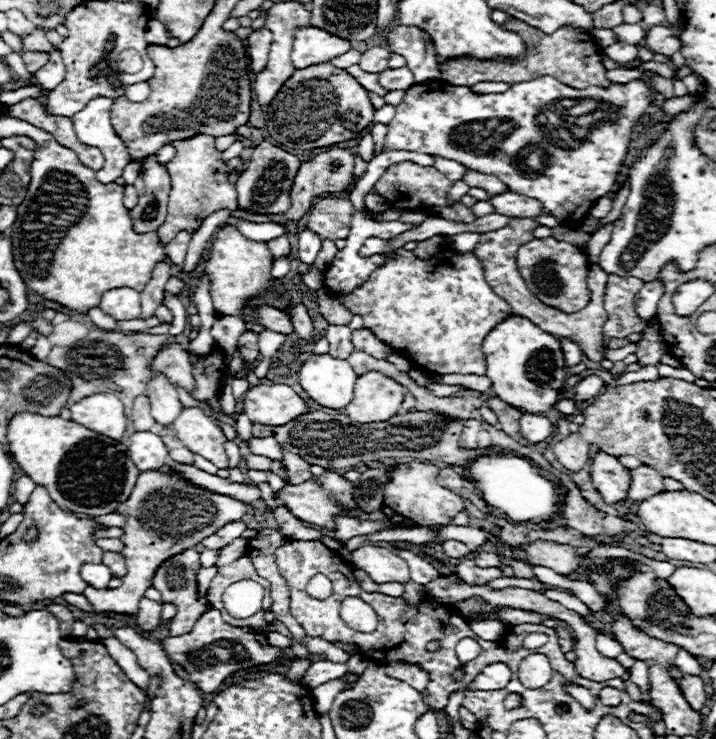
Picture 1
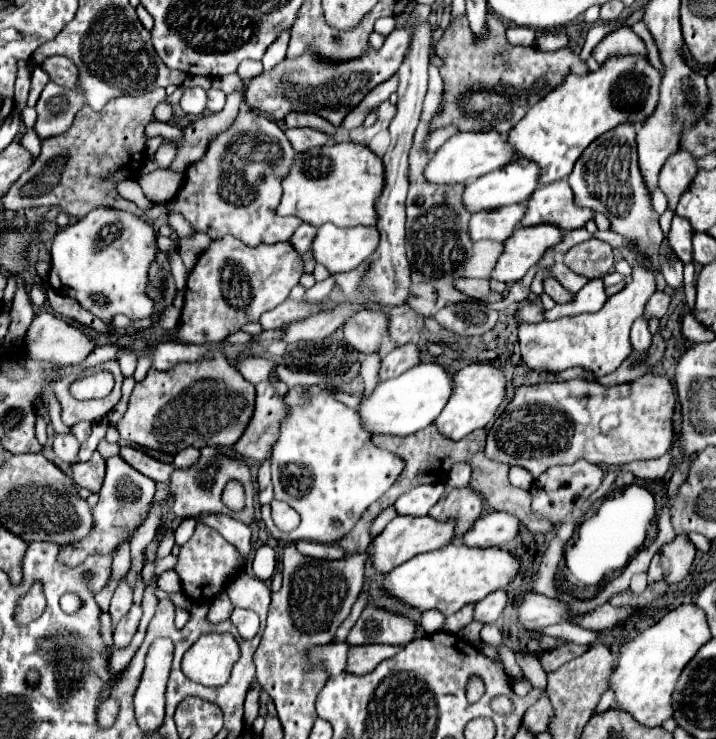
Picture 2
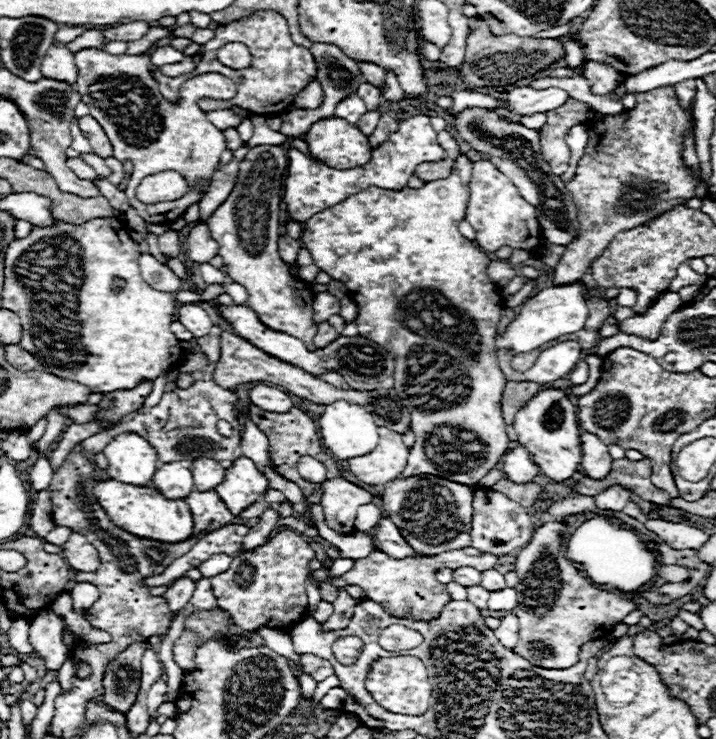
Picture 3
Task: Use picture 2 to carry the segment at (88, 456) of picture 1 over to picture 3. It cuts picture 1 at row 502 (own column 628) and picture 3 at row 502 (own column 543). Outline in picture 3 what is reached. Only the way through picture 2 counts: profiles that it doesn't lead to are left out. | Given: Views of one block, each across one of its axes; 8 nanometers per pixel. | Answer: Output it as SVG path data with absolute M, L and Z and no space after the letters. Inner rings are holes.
M104 480L96 484L94 494L100 506L108 512L110 520L134 536L164 544L180 544L194 534L194 522L188 504L184 500L164 500L164 496L160 496L160 492L154 488L136 488L132 484L120 484L118 480Z

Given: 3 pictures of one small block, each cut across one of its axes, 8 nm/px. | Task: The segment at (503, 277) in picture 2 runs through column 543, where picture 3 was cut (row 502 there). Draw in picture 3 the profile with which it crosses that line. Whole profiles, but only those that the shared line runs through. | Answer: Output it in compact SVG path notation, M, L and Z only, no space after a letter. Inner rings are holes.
M240 456L234 466L226 470L224 484L220 484L216 492L224 500L228 510L238 516L242 510L258 502L268 488L270 482L264 474L258 472L256 464L250 458Z

